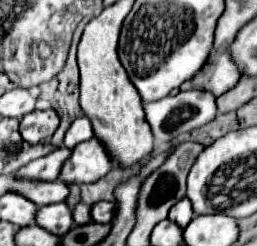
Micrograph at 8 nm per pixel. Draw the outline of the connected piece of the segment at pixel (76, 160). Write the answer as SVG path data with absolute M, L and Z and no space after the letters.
M97 138L81 142L73 148L69 162L61 168L59 182L69 184L91 184L103 178L113 168L113 160L109 160L107 150L101 146Z

